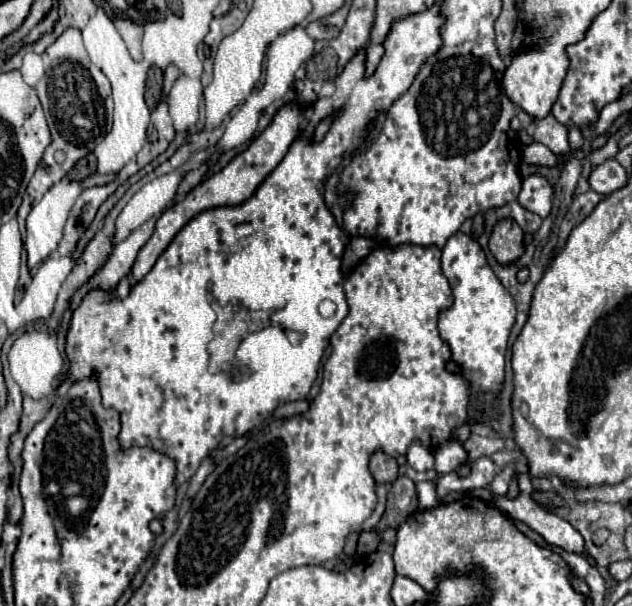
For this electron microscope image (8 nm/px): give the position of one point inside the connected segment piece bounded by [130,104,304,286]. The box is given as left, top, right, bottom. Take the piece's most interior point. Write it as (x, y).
(237, 182)

